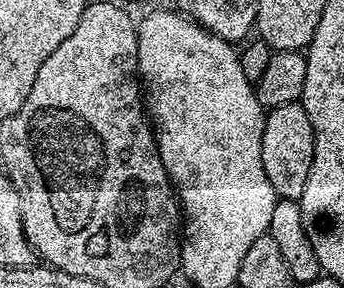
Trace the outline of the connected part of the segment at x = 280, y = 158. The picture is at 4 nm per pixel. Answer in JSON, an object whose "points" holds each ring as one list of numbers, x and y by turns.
{"points":[[301,104,284,105,268,110,263,127,263,171,271,179,278,198,300,202,303,187,307,187,307,175,311,175,311,163,315,151,315,135,311,119]]}

